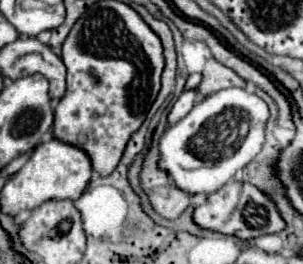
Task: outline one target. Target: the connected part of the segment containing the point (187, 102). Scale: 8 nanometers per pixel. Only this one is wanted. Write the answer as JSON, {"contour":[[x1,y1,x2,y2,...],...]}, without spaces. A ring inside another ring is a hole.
{"contour":[[192,88,192,90,184,90,184,92,182,92,182,96,178,98,178,102,172,106,168,120,170,120,170,122,176,122,176,120,184,118,184,116,186,116,186,114,192,110,196,96,198,96,198,88]]}

